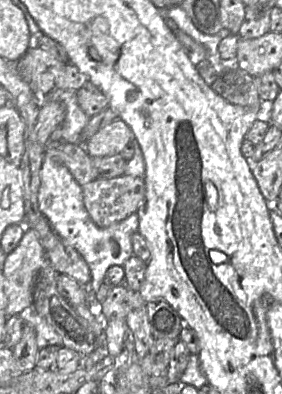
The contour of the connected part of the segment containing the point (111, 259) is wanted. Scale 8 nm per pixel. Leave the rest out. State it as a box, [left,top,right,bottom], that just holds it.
[39,144,138,295]

